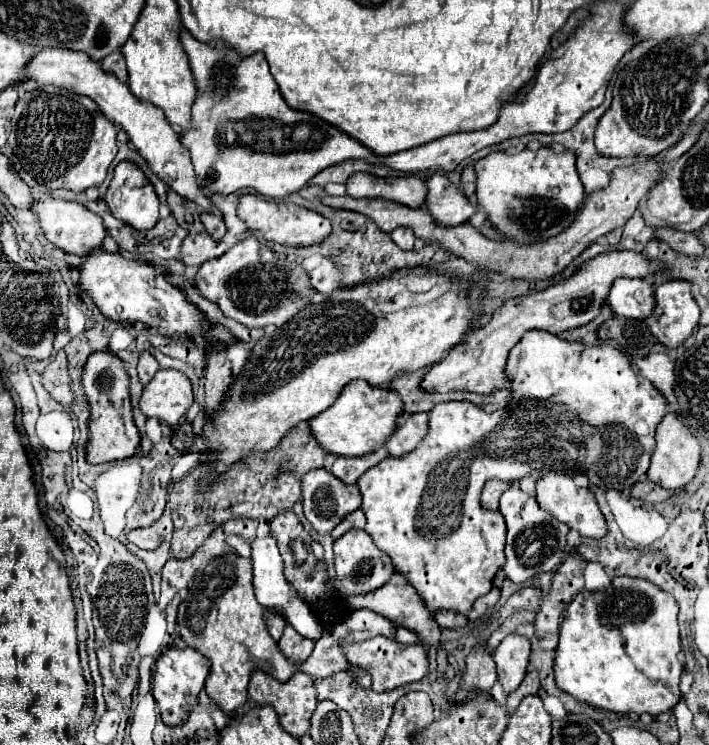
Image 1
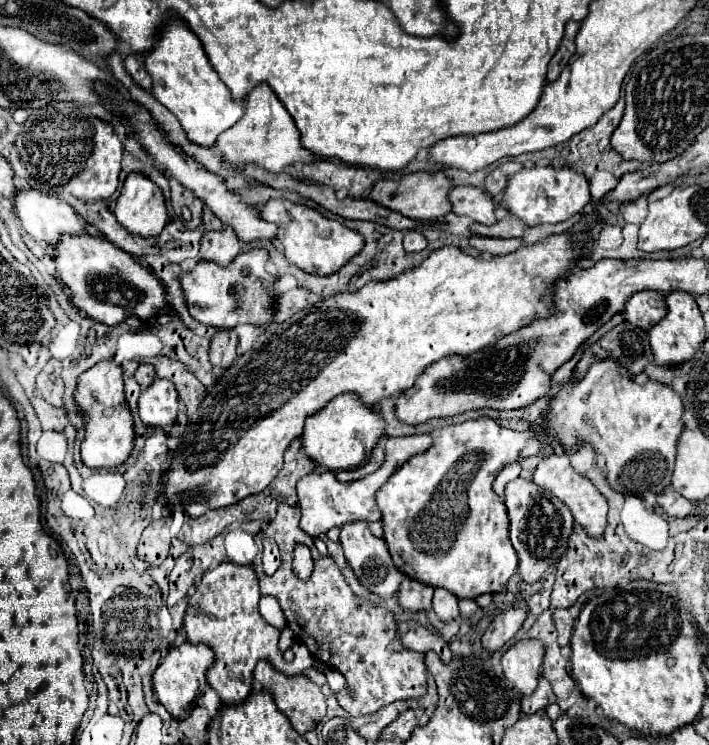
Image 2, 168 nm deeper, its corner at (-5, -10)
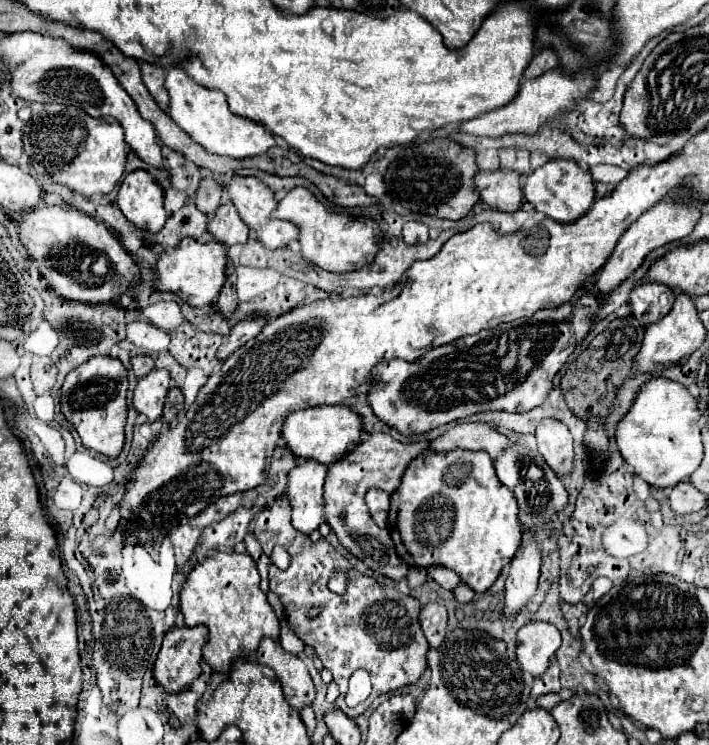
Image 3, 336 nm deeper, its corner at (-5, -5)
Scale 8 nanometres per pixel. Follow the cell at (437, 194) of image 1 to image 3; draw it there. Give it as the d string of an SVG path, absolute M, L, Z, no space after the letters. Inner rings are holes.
M496 169L496 171L480 171L474 177L476 191L480 201L494 211L512 213L522 205L522 183L520 175L510 169Z

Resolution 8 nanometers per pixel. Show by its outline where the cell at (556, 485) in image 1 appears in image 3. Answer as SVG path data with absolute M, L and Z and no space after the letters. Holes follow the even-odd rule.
M544 419L536 429L538 453L558 477L572 475L574 445L568 427L554 419Z

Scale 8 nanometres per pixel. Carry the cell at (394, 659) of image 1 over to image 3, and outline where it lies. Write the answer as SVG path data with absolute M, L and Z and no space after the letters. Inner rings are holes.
M278 497L252 521L252 533L268 557L272 555L274 545L284 547L290 553L288 569L278 569L274 563L270 563L270 591L280 597L286 621L298 639L314 647L322 665L332 671L334 681L340 687L336 707L342 709L348 717L358 717L380 695L386 695L404 685L412 685L422 677L426 669L426 653L430 649L418 623L422 605L410 595L402 595L392 587L380 585L372 577L360 575L326 539L314 543L308 535L296 531L290 523L290 515L290 501L286 497ZM338 569L348 575L344 595L328 589L328 581ZM310 609L320 609L320 613L310 617ZM356 669L366 669L370 673L372 693L364 703L350 709L344 703L344 695L348 689L348 677Z

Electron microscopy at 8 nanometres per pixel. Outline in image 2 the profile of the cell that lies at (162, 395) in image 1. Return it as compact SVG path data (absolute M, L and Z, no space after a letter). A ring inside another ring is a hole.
M156 378L138 398L138 414L146 426L158 426L168 432L178 412L180 400L170 380Z

